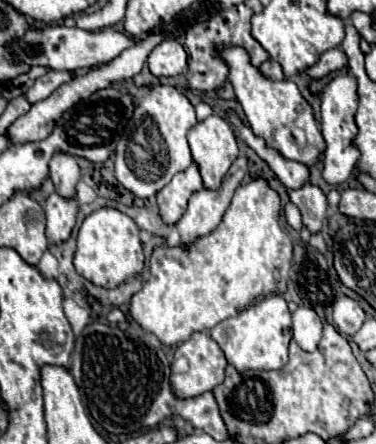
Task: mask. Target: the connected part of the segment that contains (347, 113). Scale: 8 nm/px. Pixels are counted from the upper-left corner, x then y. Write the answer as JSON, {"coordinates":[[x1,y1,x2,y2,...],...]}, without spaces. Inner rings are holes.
{"coordinates":[[338,76,334,78,324,90,322,90,322,118,320,118,320,128,322,136,326,140,326,150,324,150,324,168,322,176,328,184,342,184,346,182,354,166,360,158,360,152,356,146,352,146,352,138,356,136,356,124,354,124,354,112,358,106,358,96,356,96,356,80,352,76]]}

